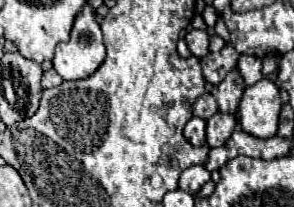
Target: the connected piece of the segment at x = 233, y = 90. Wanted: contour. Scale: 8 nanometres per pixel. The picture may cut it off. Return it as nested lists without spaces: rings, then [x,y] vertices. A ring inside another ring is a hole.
[[[231,71],[219,85],[213,87],[213,97],[219,103],[219,111],[225,113],[235,113],[237,105],[243,95],[243,81],[237,71]]]

